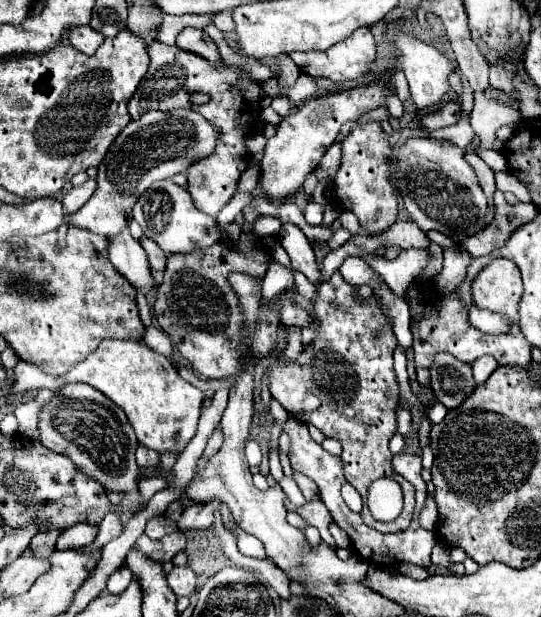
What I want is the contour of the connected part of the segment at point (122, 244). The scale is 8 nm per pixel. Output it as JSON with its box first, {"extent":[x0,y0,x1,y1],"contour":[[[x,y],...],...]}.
{"extent":[109,228,155,292],"contour":[[[123,228],[117,236],[109,238],[109,260],[135,288],[147,292],[155,282],[151,282],[151,272],[147,266],[147,254],[141,244],[131,236],[129,228]]]}

